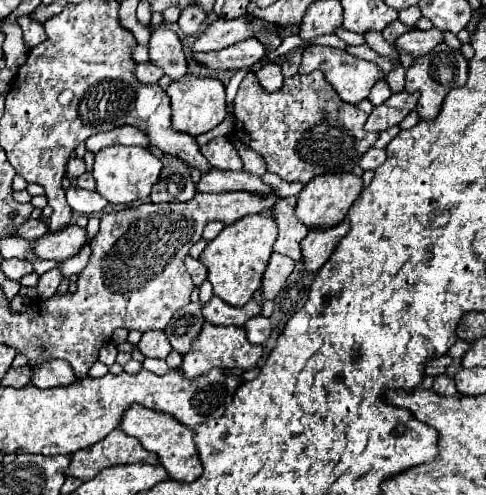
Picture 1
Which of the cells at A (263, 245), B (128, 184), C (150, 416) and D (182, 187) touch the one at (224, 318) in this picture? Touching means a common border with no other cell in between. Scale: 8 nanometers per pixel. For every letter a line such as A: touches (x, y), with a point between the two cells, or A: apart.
A: touches (231, 304)
B: apart
C: apart
D: apart

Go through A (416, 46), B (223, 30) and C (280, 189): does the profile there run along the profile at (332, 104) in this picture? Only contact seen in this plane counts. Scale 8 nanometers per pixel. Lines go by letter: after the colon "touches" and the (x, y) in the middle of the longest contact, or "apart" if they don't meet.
A: apart
B: apart
C: touches (285, 180)

